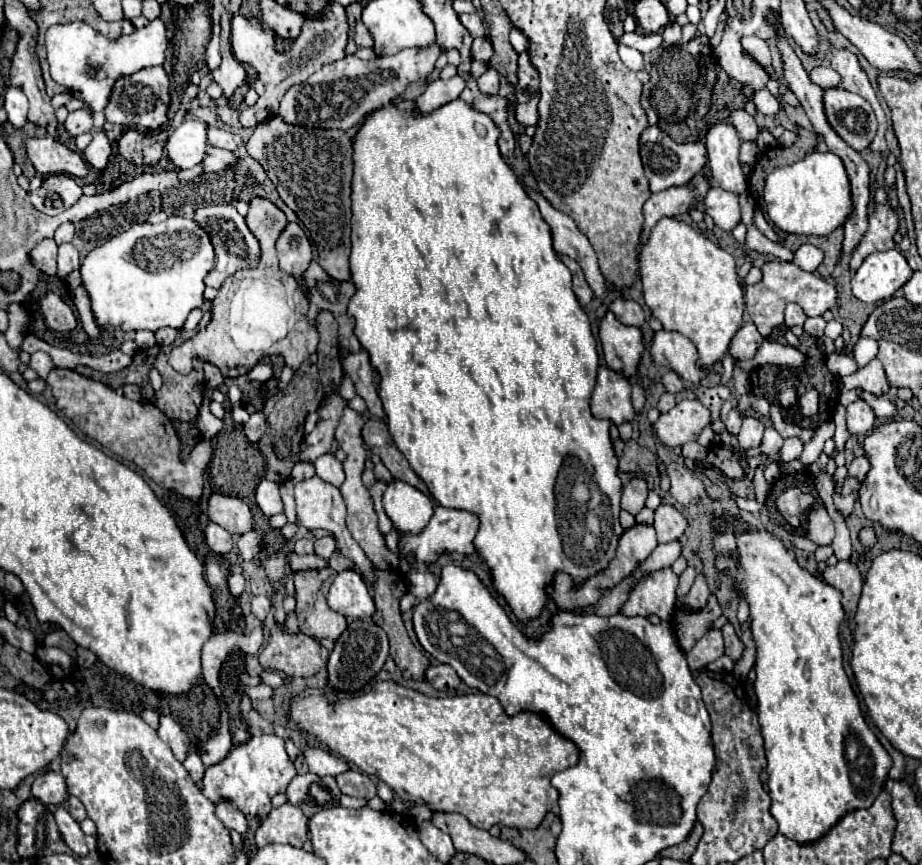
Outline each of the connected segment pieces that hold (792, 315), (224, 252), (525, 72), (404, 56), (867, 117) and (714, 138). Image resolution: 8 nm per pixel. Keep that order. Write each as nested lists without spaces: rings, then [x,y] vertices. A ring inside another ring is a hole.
[[[794,302],[786,306],[786,312],[784,312],[784,314],[786,314],[786,320],[784,320],[784,322],[786,322],[786,326],[788,326],[788,328],[792,328],[792,326],[796,326],[796,324],[798,324],[798,326],[802,326],[802,324],[804,324],[804,320],[806,320],[804,310],[802,310],[798,304],[794,304]]]
[[[218,204],[218,206],[204,206],[194,212],[194,220],[210,234],[210,240],[216,250],[216,266],[206,276],[206,286],[220,288],[226,278],[236,274],[244,268],[256,268],[260,260],[260,242],[258,238],[248,230],[248,224],[238,214],[238,210],[232,204]]]
[[[528,52],[520,54],[518,60],[518,94],[516,94],[516,120],[524,126],[536,126],[540,120],[538,100],[540,100],[540,78],[538,70],[532,66]]]
[[[434,42],[428,48],[402,50],[396,56],[384,56],[374,60],[360,60],[356,56],[346,56],[338,62],[326,64],[322,70],[314,72],[304,84],[292,86],[284,94],[276,116],[282,116],[284,122],[296,126],[346,132],[352,126],[360,124],[360,120],[364,120],[366,114],[382,108],[396,96],[400,96],[410,82],[430,76],[442,52],[444,50],[440,50],[440,44]]]
[[[844,88],[824,90],[824,108],[830,126],[856,152],[862,152],[872,144],[878,130],[878,120],[872,106],[862,96]]]
[[[720,122],[712,126],[706,134],[708,168],[710,168],[712,184],[730,190],[734,194],[742,194],[748,190],[748,182],[738,162],[740,144],[742,142],[736,130],[728,122]]]

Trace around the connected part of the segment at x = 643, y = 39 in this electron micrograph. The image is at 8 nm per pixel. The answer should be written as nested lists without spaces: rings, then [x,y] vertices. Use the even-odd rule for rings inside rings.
[[[636,32],[624,33],[619,43],[637,49],[645,54],[662,45],[663,39],[659,33],[649,35],[639,35]]]

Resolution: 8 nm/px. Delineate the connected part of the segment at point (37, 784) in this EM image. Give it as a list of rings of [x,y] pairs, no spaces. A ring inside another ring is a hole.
[[[52,770],[40,774],[32,784],[32,796],[44,804],[54,804],[54,806],[62,804],[68,798],[62,774],[56,774]]]

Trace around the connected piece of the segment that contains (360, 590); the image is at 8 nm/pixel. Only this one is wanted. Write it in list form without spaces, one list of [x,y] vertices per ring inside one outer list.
[[[354,570],[338,572],[328,592],[328,606],[346,618],[370,618],[376,608],[362,576]]]

